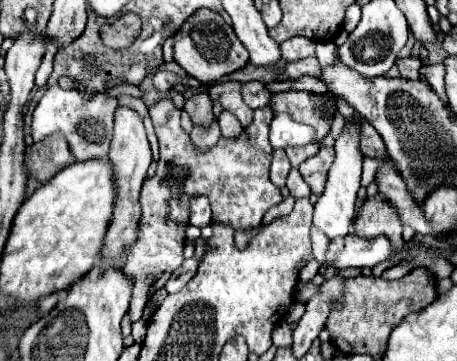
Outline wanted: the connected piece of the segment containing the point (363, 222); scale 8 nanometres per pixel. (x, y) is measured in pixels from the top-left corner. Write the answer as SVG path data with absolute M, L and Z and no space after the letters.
M380 194L368 196L360 208L360 214L354 220L354 234L364 238L386 236L390 238L396 250L400 250L404 244L402 228L404 224L400 216L396 216L388 200L380 200Z

